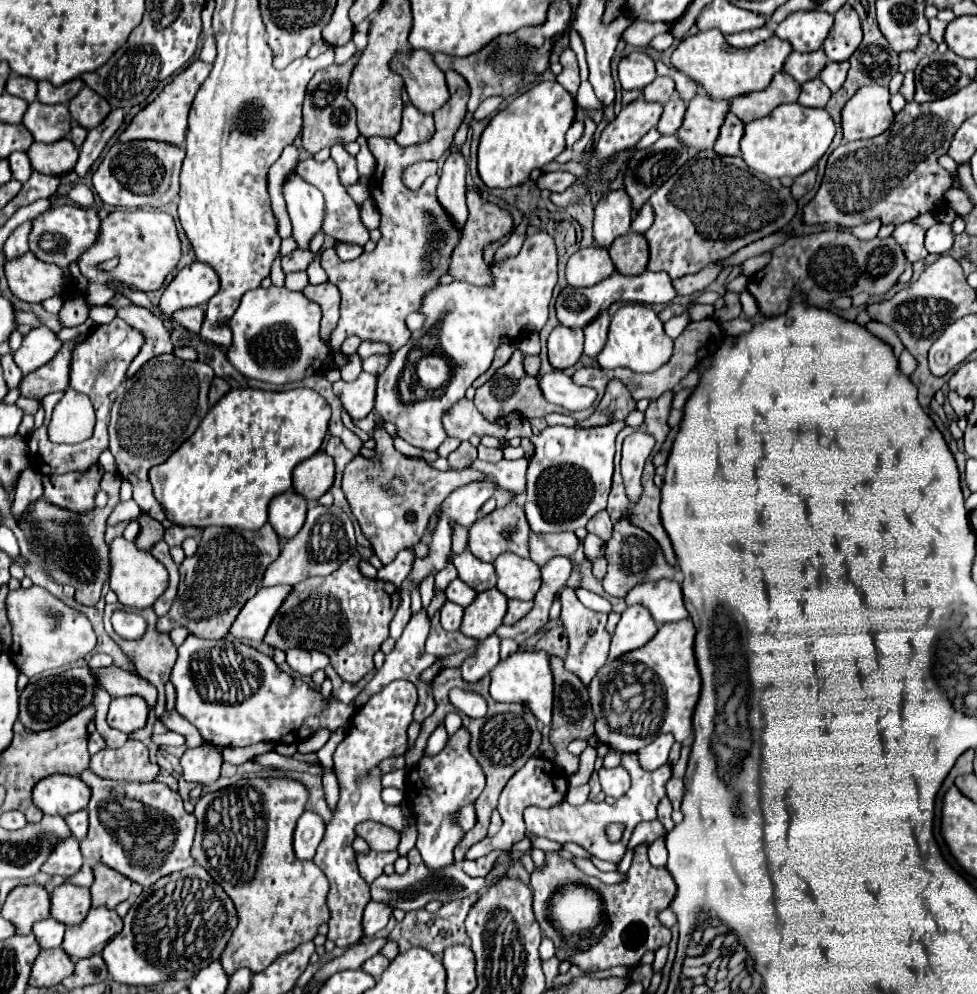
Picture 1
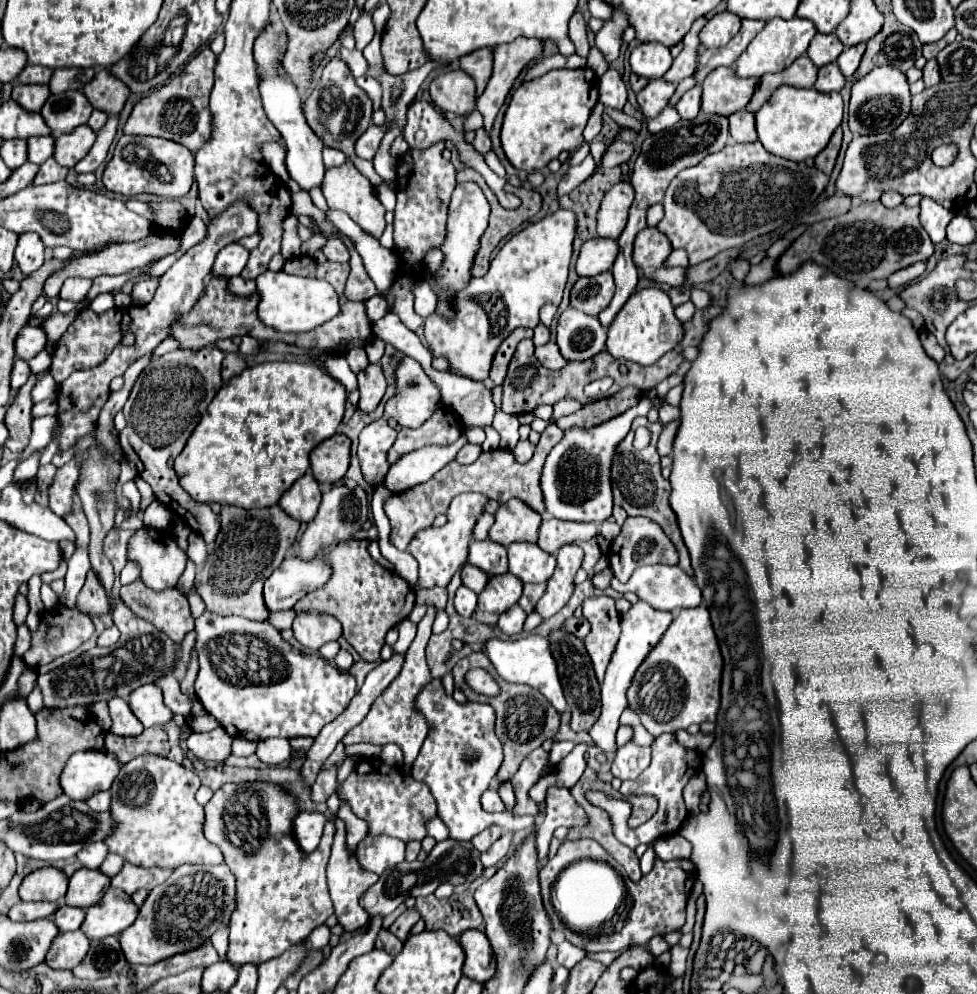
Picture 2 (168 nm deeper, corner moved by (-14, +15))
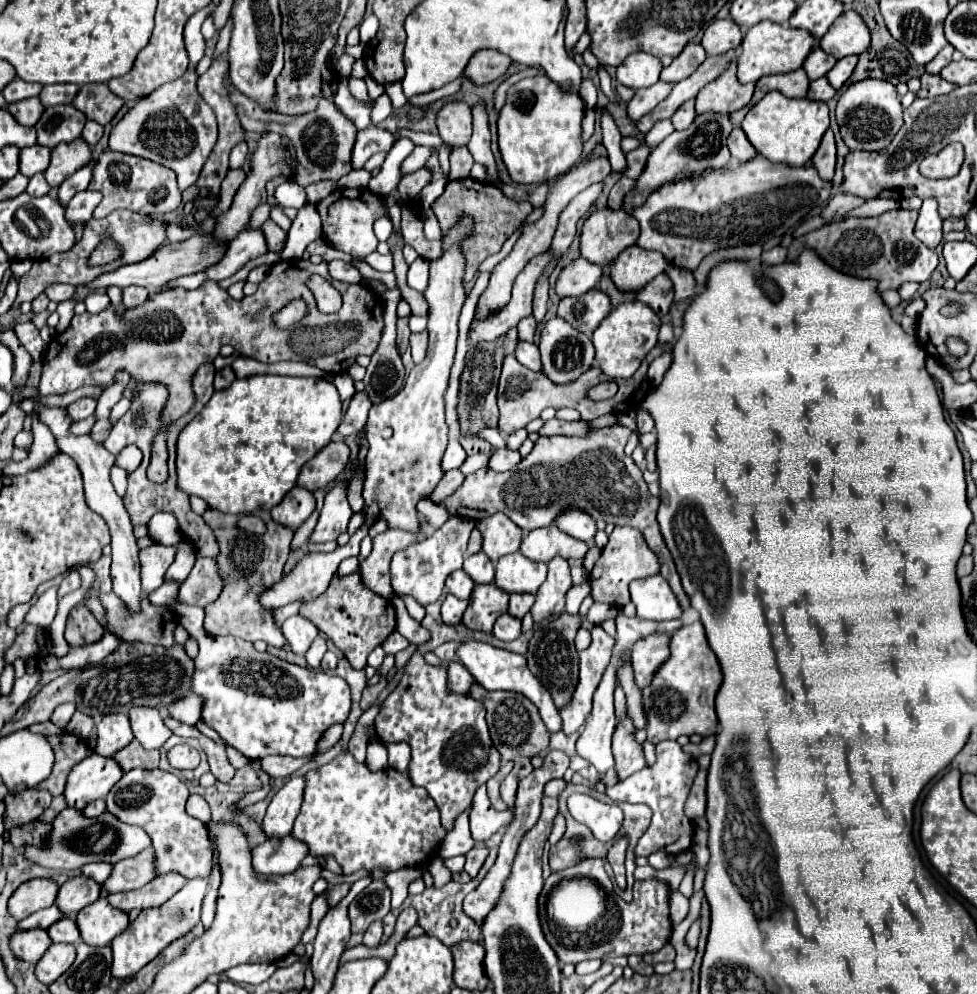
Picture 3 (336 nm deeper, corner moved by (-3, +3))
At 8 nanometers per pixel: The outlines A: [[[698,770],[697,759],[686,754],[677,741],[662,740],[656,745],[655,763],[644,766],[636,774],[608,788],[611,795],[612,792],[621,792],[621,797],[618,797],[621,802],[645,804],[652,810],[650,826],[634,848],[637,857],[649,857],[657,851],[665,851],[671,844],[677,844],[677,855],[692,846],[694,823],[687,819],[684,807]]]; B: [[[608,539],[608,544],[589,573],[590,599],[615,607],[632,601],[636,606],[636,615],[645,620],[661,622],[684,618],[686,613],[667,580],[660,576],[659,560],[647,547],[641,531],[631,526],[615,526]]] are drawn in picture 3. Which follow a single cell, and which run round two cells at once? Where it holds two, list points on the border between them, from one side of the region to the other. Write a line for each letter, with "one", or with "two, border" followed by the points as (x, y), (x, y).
A: one
B: two, border (659, 574), (652, 574), (633, 580), (627, 587), (630, 600)

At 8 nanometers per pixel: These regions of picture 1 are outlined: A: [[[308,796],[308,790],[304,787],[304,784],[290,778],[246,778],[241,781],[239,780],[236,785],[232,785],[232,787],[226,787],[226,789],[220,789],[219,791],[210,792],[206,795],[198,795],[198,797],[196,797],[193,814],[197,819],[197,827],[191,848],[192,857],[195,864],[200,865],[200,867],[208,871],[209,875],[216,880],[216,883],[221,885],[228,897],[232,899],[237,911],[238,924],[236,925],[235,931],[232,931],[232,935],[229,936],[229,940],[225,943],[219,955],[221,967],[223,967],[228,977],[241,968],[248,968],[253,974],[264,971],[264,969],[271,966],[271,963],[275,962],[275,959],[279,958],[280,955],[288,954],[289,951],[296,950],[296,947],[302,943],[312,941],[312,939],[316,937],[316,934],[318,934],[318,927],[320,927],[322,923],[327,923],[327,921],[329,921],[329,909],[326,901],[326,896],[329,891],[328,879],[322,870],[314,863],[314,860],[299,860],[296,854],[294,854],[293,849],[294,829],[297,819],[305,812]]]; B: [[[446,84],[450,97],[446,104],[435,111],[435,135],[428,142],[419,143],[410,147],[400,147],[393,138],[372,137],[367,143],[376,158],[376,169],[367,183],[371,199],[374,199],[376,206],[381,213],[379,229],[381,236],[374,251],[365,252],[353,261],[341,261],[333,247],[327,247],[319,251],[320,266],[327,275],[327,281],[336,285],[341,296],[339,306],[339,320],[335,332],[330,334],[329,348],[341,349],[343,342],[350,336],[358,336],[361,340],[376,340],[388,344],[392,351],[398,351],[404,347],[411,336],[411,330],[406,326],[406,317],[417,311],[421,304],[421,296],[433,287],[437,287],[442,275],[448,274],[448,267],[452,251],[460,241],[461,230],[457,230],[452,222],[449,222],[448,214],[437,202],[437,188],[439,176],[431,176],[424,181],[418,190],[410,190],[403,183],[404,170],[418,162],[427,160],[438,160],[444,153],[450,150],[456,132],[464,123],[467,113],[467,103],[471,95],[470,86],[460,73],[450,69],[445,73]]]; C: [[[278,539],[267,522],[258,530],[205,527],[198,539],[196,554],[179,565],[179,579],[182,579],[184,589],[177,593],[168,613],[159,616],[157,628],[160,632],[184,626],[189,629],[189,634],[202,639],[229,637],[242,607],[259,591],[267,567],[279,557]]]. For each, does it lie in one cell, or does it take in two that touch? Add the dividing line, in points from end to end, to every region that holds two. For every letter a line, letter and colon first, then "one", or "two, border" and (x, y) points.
A: one
B: one
C: one

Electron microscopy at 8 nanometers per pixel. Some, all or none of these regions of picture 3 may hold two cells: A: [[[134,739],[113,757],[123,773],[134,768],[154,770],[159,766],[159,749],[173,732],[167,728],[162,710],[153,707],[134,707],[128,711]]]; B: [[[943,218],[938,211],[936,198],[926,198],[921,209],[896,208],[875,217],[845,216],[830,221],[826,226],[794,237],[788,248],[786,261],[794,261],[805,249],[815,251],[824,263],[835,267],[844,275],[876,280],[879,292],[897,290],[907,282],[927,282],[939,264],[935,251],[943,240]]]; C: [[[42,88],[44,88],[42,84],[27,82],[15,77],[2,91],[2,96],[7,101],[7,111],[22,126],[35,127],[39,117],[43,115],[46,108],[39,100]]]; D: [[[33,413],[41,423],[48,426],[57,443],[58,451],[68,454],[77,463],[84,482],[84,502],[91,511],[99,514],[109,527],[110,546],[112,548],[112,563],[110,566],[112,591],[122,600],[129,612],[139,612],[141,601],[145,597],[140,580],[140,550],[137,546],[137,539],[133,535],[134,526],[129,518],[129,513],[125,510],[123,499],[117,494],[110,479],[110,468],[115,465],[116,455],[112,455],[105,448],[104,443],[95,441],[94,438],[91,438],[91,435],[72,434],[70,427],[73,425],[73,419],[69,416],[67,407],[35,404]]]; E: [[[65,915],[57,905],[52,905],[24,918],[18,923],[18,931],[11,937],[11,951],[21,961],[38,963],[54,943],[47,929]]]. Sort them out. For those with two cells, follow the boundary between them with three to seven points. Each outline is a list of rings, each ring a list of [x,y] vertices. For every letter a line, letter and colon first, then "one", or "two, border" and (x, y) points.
A: two, border (134, 739), (147, 749), (158, 749)
B: two, border (918, 211), (913, 228), (914, 235), (925, 245), (934, 249)
C: two, border (38, 97), (33, 96), (20, 99), (7, 105)
D: one
E: two, border (18, 929), (42, 927), (46, 930)

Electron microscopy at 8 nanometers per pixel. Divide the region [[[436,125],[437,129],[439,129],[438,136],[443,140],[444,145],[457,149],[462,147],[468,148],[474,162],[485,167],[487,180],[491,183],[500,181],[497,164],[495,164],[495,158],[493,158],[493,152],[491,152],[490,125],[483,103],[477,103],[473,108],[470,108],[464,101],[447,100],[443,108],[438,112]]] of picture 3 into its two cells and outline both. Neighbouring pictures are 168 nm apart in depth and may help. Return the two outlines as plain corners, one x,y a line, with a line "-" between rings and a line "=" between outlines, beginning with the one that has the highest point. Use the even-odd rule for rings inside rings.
447,100
438,112
436,125
444,145
467,147
473,133
472,108
464,101
=
477,103
472,108
473,133
467,147
474,162
485,167
487,180
491,183
500,181
499,172
493,152
491,152
491,136
488,115
483,103

